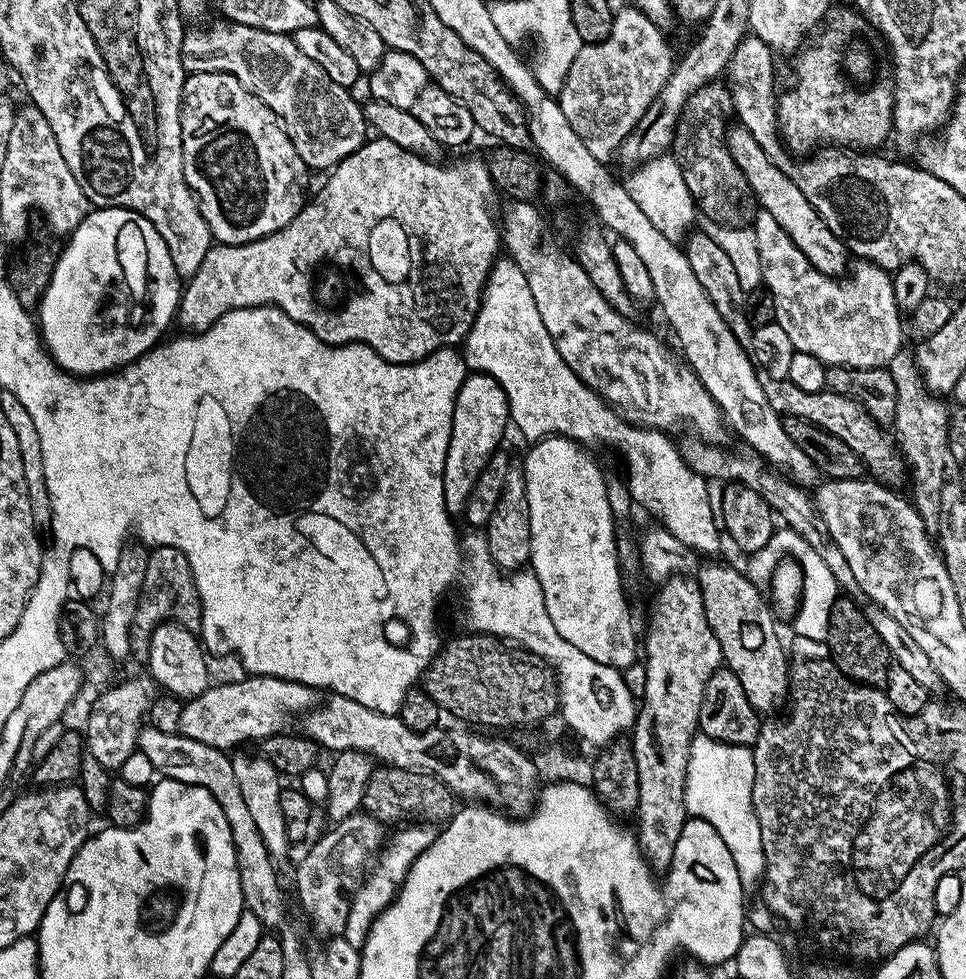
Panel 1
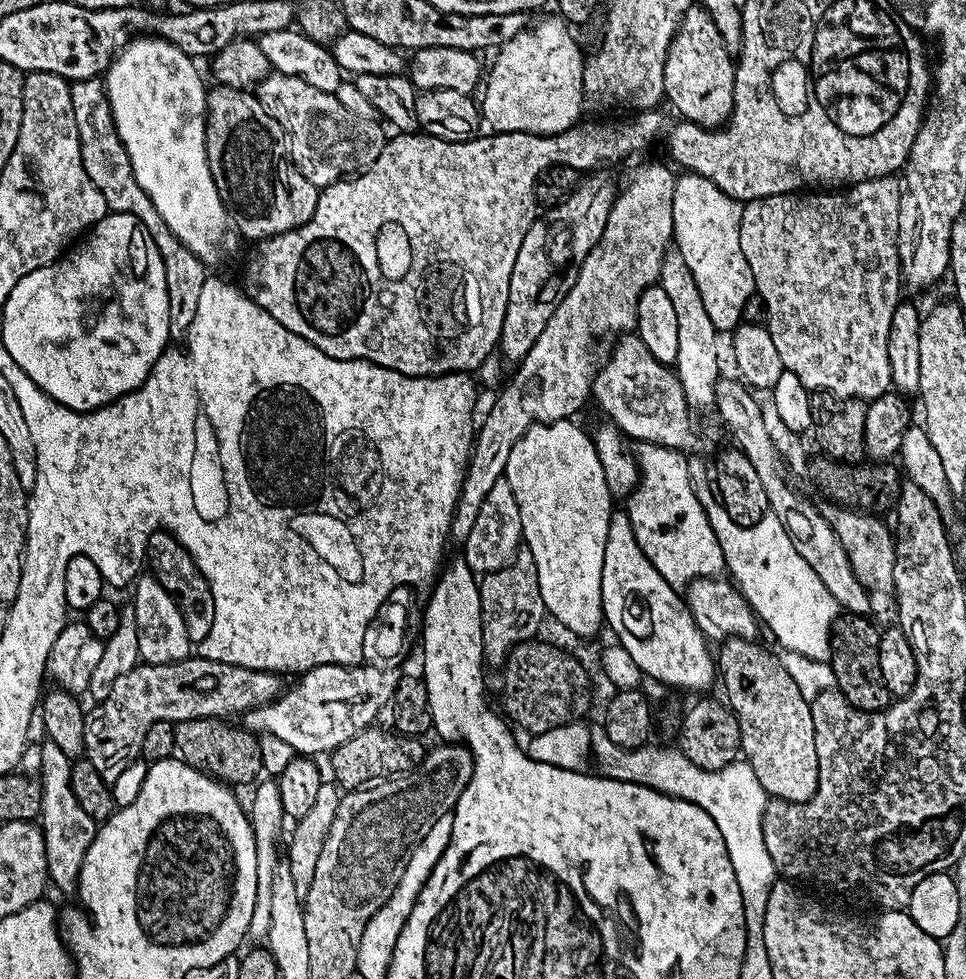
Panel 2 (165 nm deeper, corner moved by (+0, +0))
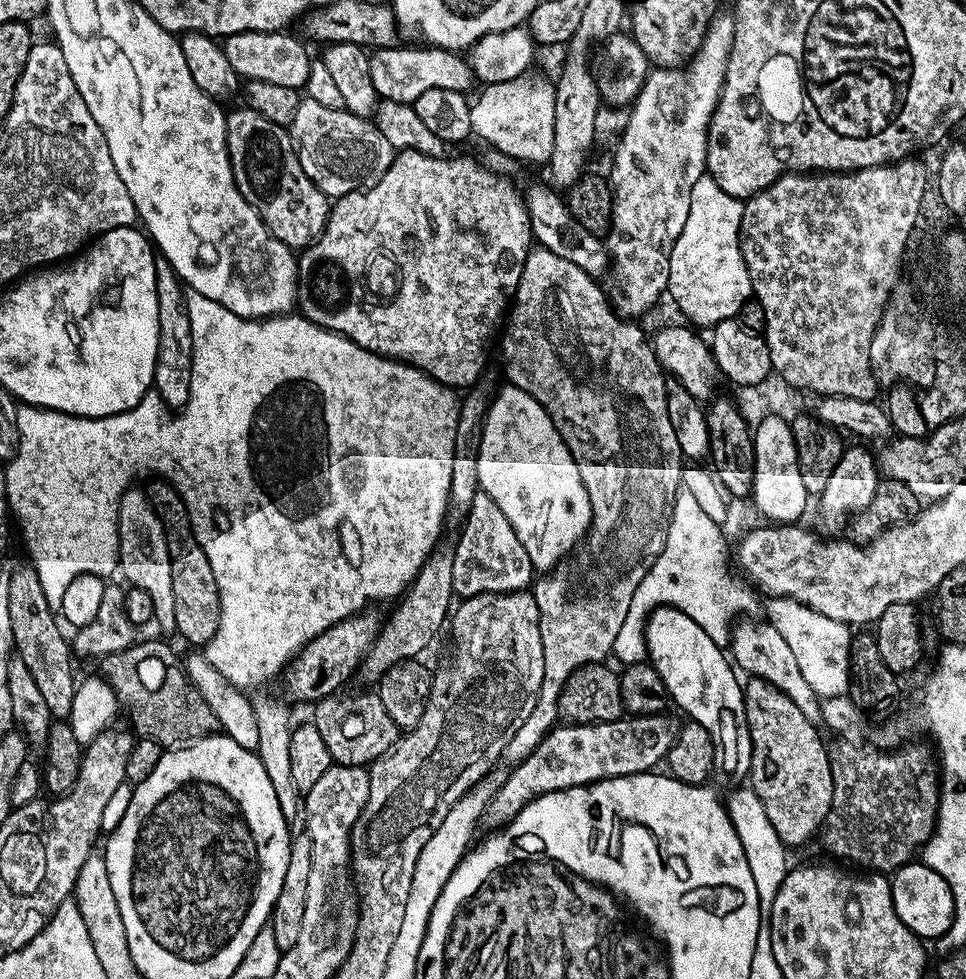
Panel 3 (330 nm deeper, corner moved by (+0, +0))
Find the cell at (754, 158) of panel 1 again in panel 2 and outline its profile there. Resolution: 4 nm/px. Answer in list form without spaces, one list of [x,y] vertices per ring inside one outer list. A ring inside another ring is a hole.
[[[699,6],[689,8],[666,54],[664,95],[667,103],[672,103],[689,124],[711,129],[721,127],[727,124],[734,106],[735,77],[733,53],[723,44],[710,14]]]

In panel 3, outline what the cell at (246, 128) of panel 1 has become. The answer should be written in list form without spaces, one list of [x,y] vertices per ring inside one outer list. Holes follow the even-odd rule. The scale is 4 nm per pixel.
[[[247,106],[227,113],[226,142],[234,182],[242,190],[242,198],[258,210],[262,222],[287,248],[303,250],[324,233],[330,211],[329,197],[316,189],[316,184],[305,174],[296,156],[289,129],[282,124],[262,118]]]

